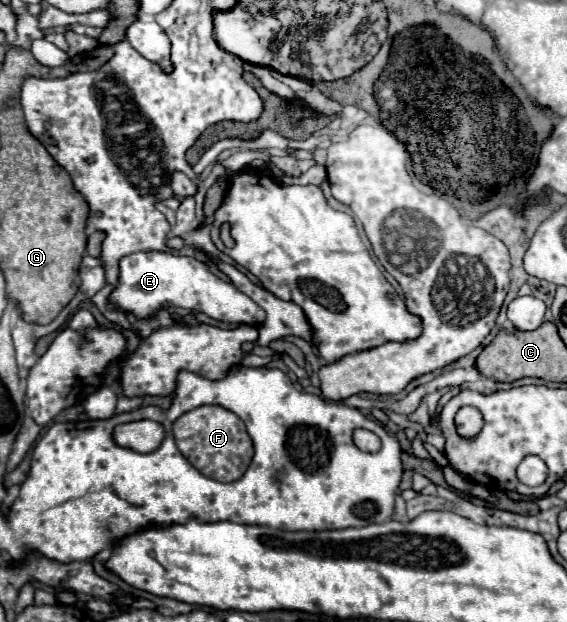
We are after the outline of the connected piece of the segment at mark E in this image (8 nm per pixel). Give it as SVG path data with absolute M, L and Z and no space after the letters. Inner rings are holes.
M134 252L120 260L120 284L112 294L120 308L148 316L164 306L184 306L186 310L204 312L206 316L228 324L262 326L264 310L242 294L231 282L218 278L206 262L190 256L176 256L170 252Z

